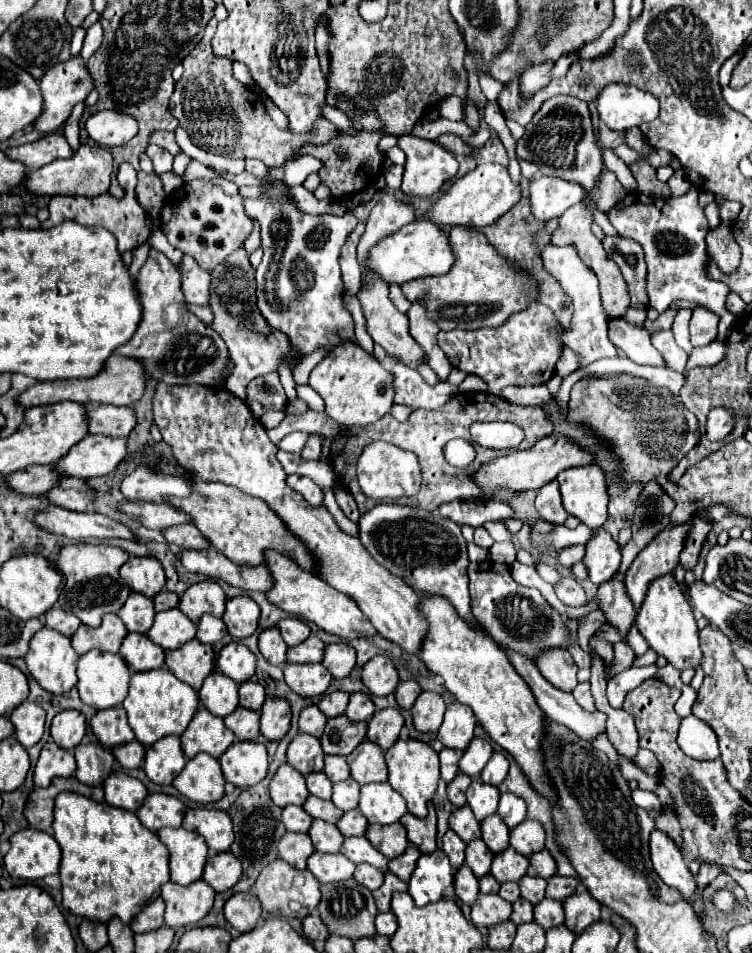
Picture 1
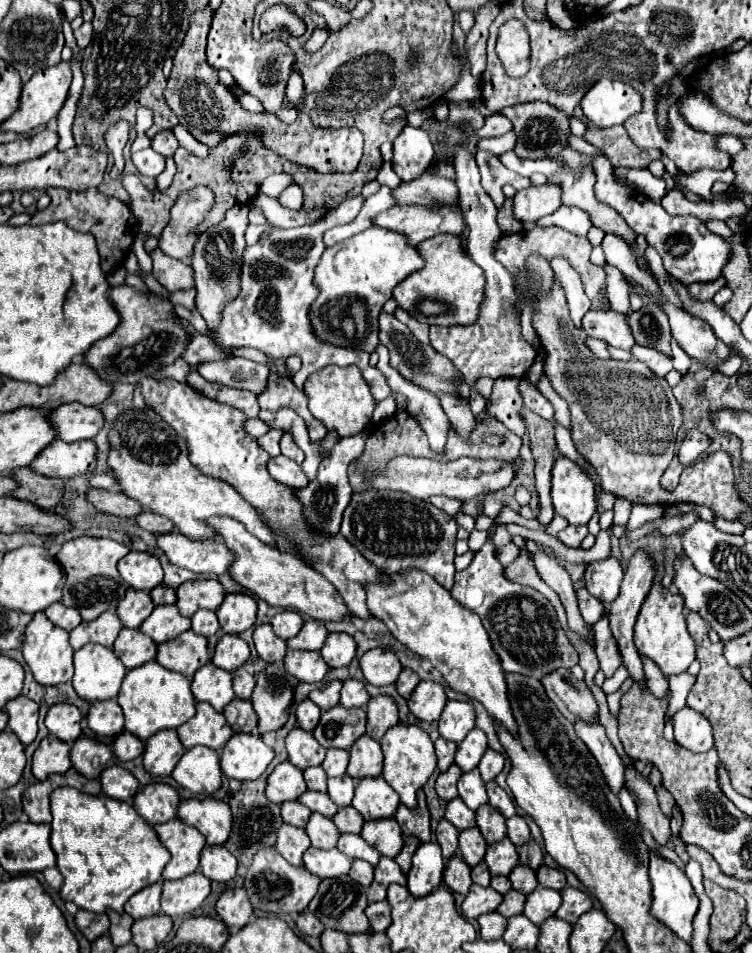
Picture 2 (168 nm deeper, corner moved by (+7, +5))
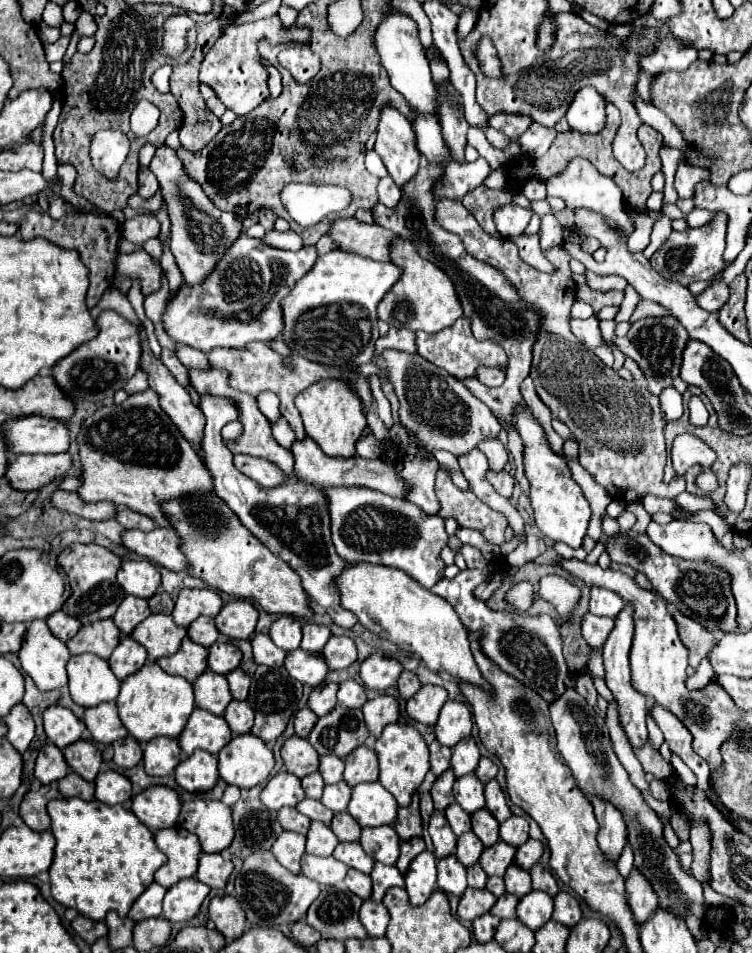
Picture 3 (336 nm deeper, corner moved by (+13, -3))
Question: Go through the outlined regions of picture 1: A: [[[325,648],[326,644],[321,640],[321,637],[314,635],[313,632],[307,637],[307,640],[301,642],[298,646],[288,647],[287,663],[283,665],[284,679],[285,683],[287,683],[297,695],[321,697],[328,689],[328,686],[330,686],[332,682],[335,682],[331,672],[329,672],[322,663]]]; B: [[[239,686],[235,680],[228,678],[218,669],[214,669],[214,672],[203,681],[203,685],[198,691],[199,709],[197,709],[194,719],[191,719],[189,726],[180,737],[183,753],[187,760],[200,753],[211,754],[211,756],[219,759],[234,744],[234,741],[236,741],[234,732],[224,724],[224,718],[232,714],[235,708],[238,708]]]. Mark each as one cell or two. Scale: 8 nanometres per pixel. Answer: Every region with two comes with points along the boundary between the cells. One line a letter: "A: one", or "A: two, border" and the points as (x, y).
A: two, border (287, 662), (304, 662), (321, 663)
B: two, border (200, 705), (204, 705), (212, 713), (223, 718)

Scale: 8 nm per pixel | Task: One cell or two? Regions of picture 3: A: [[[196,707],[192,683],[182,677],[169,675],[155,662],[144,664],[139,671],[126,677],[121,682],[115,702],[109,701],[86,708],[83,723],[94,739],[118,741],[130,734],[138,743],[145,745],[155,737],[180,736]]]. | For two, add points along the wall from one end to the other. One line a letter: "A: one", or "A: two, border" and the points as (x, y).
A: two, border (115, 701), (119, 719), (129, 733)

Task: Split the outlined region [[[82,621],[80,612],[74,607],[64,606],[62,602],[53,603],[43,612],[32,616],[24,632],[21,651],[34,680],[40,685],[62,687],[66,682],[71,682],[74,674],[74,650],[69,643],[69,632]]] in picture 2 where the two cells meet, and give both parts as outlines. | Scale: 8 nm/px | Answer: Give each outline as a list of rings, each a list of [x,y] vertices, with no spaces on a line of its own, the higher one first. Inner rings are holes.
[[[62,602],[53,603],[53,605],[47,607],[43,613],[46,614],[49,621],[54,623],[56,627],[60,627],[67,632],[71,632],[72,629],[75,629],[75,627],[83,621],[80,612],[74,607],[64,606]]]
[[[39,612],[32,616],[24,632],[21,651],[34,680],[40,685],[62,687],[66,682],[71,682],[74,674],[74,650],[69,643],[69,632],[56,627],[49,621],[45,613]]]

